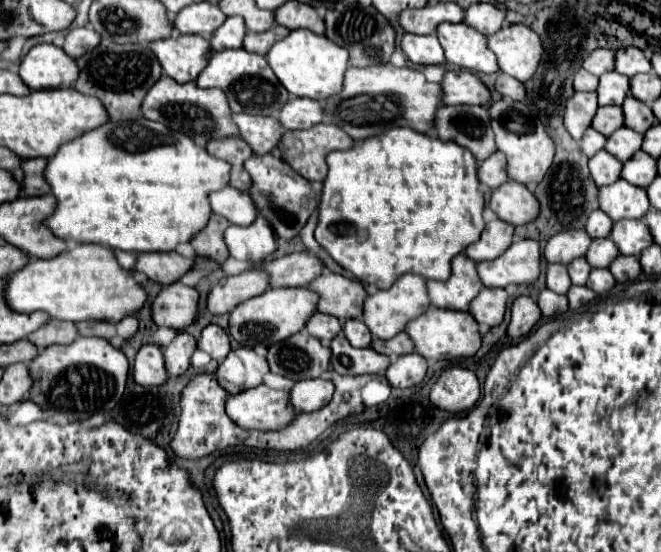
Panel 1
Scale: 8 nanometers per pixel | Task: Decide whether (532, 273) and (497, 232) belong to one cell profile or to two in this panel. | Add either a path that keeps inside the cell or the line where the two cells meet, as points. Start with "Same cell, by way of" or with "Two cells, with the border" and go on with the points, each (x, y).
Two cells, with the border (477, 264), (496, 260), (502, 253), (507, 251), (507, 248), (512, 245), (515, 239)

